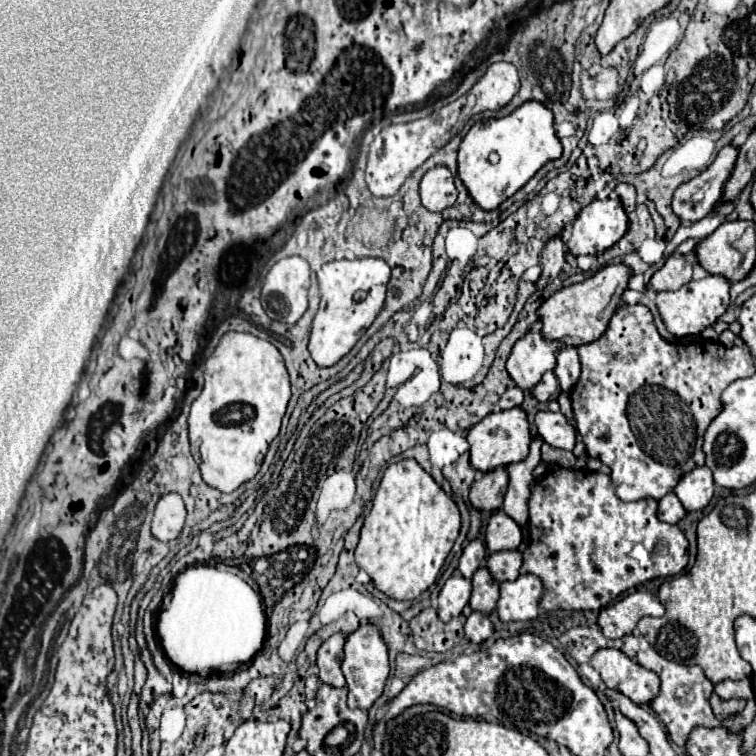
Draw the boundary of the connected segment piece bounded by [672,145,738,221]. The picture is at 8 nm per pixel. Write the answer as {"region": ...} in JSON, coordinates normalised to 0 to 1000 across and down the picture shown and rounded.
{"region":[[[968,192],[955,194],[934,226],[894,250],[889,276],[899,290],[926,292],[950,271],[958,239],[966,234],[968,218],[974,216],[974,202],[976,197]]]}

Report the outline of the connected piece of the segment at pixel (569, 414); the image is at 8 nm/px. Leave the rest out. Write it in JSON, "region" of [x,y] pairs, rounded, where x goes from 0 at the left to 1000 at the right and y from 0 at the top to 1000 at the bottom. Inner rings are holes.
{"region":[[[742,519],[737,526],[737,532],[739,533],[742,546],[747,549],[750,556],[754,557],[754,561],[761,565],[762,558],[758,549],[757,533],[753,521]]]}

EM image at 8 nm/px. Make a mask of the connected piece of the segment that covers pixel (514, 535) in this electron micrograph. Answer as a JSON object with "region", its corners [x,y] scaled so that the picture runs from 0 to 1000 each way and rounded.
{"region":[[[656,676],[648,684],[646,700],[643,700],[643,724],[648,731],[661,726],[685,726],[690,716],[688,697],[683,689],[677,689],[667,676]]]}

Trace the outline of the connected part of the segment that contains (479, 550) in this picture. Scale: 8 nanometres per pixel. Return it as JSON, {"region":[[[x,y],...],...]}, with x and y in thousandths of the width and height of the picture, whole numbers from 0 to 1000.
{"region":[[[632,713],[622,716],[622,718],[614,724],[614,731],[611,731],[608,745],[606,745],[606,755],[611,758],[611,763],[624,766],[624,761],[630,758],[630,753],[640,747],[640,737],[643,737],[640,721],[638,721]]]}

